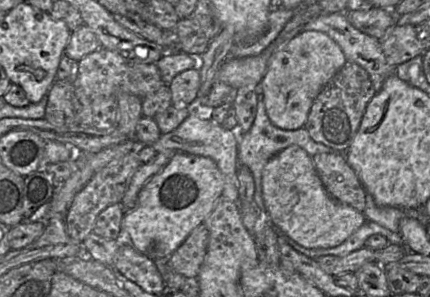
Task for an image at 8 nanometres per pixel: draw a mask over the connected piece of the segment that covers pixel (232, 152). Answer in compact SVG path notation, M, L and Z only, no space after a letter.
M191 112L176 129L169 133L161 134L159 139L154 142L151 147L156 153L164 150L175 150L211 158L216 163L224 178L222 196L234 203L238 203L238 152L236 130L222 128L220 125L211 121L207 114Z

